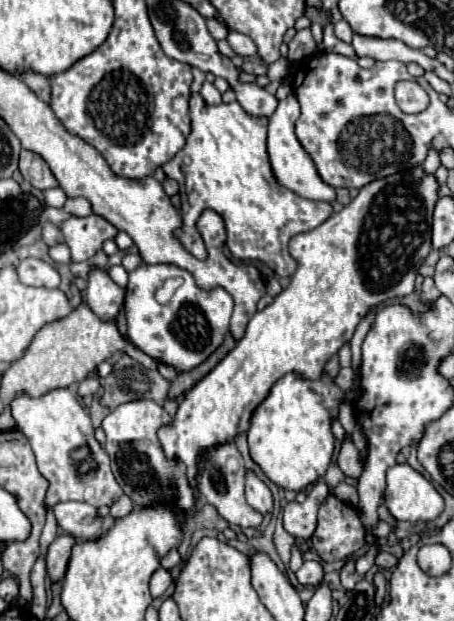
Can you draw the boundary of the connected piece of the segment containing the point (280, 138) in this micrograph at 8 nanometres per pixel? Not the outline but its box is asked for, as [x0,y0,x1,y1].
[268,93,336,203]

